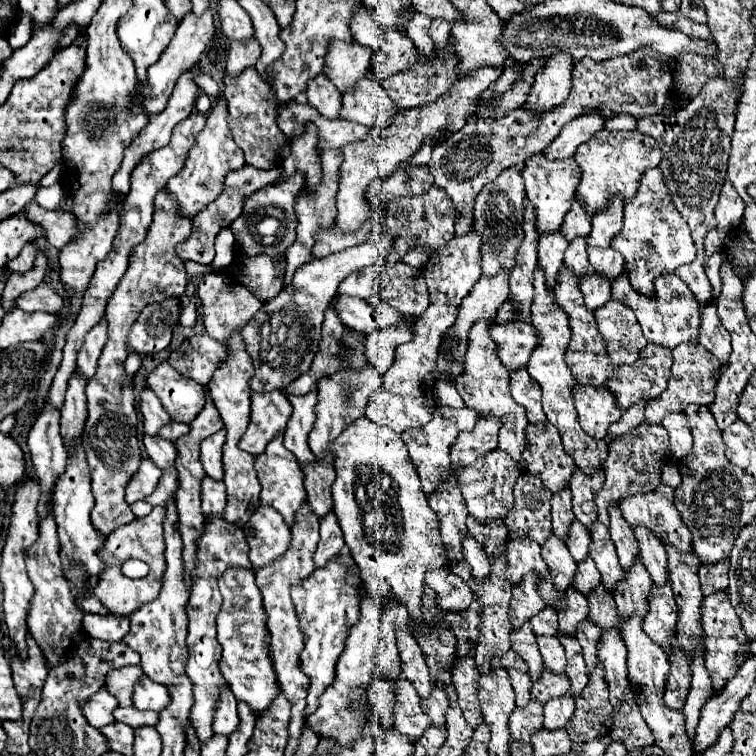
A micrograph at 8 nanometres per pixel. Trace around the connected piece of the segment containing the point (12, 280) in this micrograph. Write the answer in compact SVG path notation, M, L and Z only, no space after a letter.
M37 251L35 257L35 265L31 271L27 273L11 273L11 277L5 283L5 291L3 291L3 307L5 311L13 309L13 303L19 295L23 295L29 289L35 289L43 277L47 273L47 255L43 251Z

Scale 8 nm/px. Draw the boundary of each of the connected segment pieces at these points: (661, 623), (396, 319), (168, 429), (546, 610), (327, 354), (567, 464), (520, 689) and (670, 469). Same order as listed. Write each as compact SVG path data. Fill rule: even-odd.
M669 581L665 585L653 585L651 595L647 597L649 609L645 615L643 629L647 635L659 643L667 653L671 653L669 641L671 635L675 633L675 623L677 623L677 611L675 611L675 599Z
M371 297L367 299L367 303L375 309L375 315L377 315L377 325L379 329L387 329L387 327L393 327L393 325L403 325L403 319L401 319L401 313L395 311L393 307L385 305L379 297Z
M169 421L167 425L163 425L163 427L161 427L159 435L163 435L163 439L175 441L175 439L179 439L179 437L187 435L187 431L189 431L189 425L187 425L187 423L177 423L177 421Z
M547 605L543 607L535 617L531 617L531 627L535 635L557 635L557 619L555 619L555 611Z
M333 305L327 307L325 311L325 321L323 321L323 331L321 331L321 345L319 345L319 351L313 359L313 365L311 369L307 371L307 375L301 375L299 379L295 379L295 383L291 383L291 387L287 387L287 395L305 395L307 391L313 391L317 387L317 381L321 377L327 377L339 369L363 369L365 367L365 351L367 351L367 345L365 345L365 337L361 337L359 333L355 331L347 331L347 327L341 323L341 319L337 317Z
M529 423L525 429L527 447L523 451L525 471L533 473L553 493L571 479L575 463L571 455L563 451L559 431L549 423Z
M507 669L509 671L509 677L511 677L511 685L513 685L513 691L515 691L515 703L519 707L527 705L531 701L529 697L529 691L531 691L531 677L527 673L521 673L517 669Z
M673 463L665 465L665 467L663 467L663 473L661 473L661 481L663 481L663 483L667 483L669 487L679 487L679 483L681 483L679 467L677 467L677 465L673 465Z

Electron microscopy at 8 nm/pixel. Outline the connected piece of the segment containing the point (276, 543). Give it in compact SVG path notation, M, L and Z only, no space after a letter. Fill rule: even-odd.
M261 505L247 525L243 527L245 541L251 547L249 561L253 567L263 567L267 563L273 563L283 551L289 547L289 525L283 521L283 517L269 505Z

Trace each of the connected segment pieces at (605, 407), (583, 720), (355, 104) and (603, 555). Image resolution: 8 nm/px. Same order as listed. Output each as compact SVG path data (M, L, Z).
M575 383L573 403L583 431L595 439L605 439L609 427L621 417L615 395L607 387Z
M601 663L589 673L589 683L575 699L575 713L567 723L567 733L573 743L585 743L607 735L611 729L613 705L609 703L609 691L605 681L605 669Z
M365 77L359 83L355 83L355 89L341 93L343 105L341 105L341 119L361 123L367 127L383 125L391 121L395 111L395 103L391 103L389 95L383 91L381 83L377 79Z
M595 521L589 529L589 535L591 535L589 555L593 557L605 587L613 589L613 585L619 583L619 579L623 579L623 569L615 555L615 545L611 543L609 529L601 521Z

